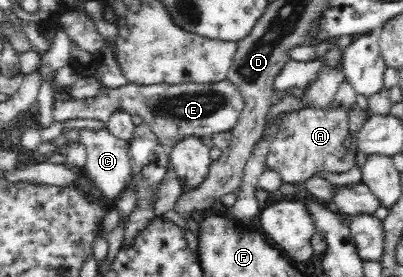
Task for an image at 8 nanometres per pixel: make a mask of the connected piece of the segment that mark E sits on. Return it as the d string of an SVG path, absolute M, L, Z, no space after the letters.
M224 79L222 81L218 81L216 83L205 83L205 84L197 84L194 82L188 82L188 83L181 83L178 85L172 85L172 84L154 84L151 86L138 86L135 83L128 82L126 85L123 85L122 87L116 87L116 88L109 88L106 86L102 86L100 88L100 91L98 91L98 95L92 98L87 99L67 99L66 101L62 101L60 99L53 101L53 107L52 107L52 115L54 116L55 121L64 122L67 119L97 119L98 121L108 121L108 117L114 113L114 111L122 110L126 113L139 115L144 122L146 122L148 125L150 125L151 130L156 134L156 137L158 138L158 141L165 147L165 151L167 153L170 153L171 149L174 147L174 144L176 142L182 141L182 139L194 136L197 138L204 138L204 137L210 137L212 138L214 133L220 133L220 132L231 132L232 129L234 129L234 126L238 123L240 114L242 113L242 110L244 109L245 101L244 96L241 94L241 91L231 82L229 79Z

